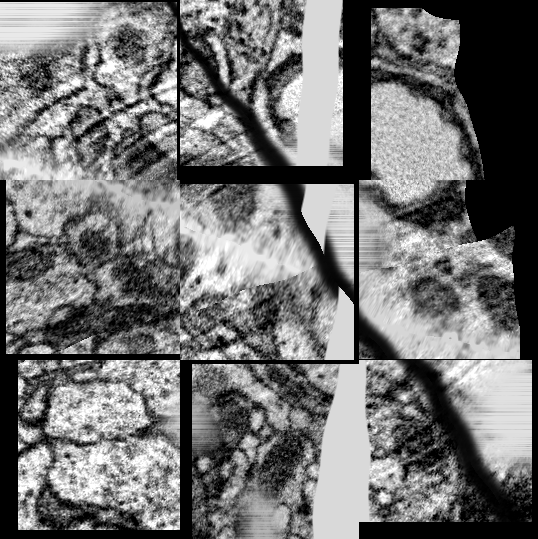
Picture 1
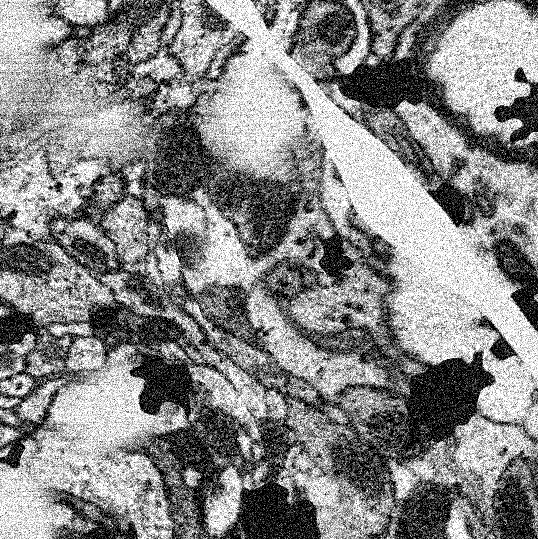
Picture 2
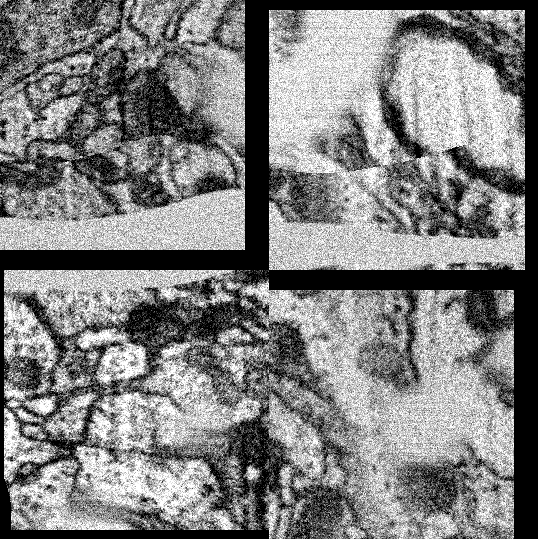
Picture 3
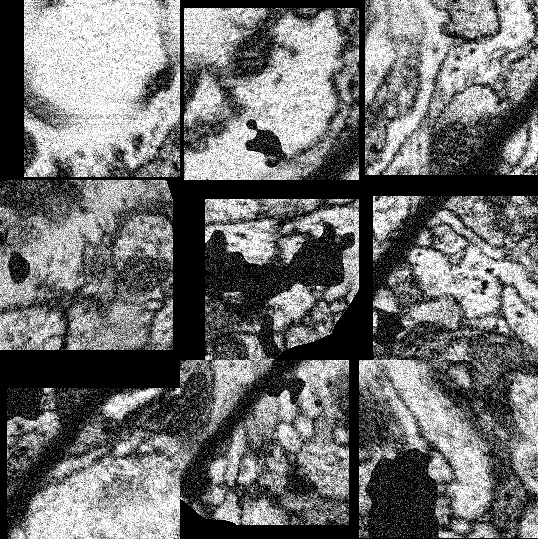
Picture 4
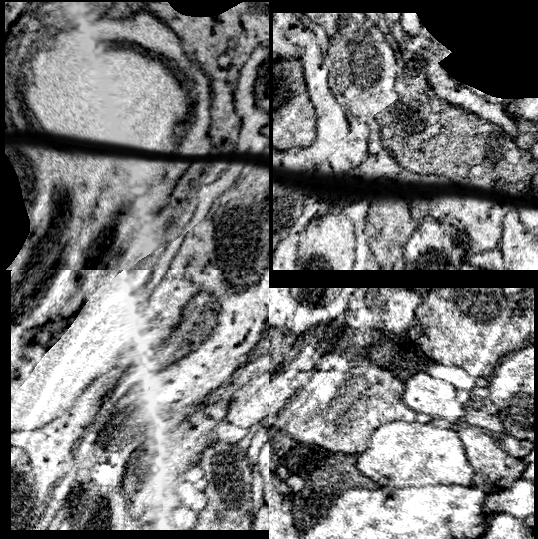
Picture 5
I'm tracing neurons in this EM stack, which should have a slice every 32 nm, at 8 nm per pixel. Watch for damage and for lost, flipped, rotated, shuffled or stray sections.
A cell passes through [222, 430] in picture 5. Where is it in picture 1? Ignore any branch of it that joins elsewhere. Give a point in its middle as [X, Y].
[300, 421]

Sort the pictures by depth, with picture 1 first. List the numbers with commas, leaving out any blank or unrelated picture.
1, 2, 3, 4, 5

